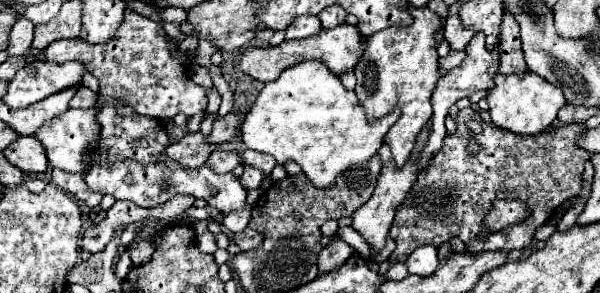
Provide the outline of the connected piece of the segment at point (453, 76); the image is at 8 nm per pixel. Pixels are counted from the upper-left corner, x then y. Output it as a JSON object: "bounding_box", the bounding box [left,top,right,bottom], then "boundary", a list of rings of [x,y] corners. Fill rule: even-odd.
{"bounding_box":[416,32,498,172],"boundary":[[[478,32],[478,34],[470,40],[470,44],[468,44],[468,48],[466,48],[466,58],[462,60],[462,64],[456,66],[456,68],[452,68],[452,70],[446,70],[446,72],[440,76],[440,80],[438,80],[434,92],[432,92],[432,108],[434,108],[434,114],[432,114],[432,118],[430,118],[428,142],[424,144],[418,160],[416,160],[418,172],[422,172],[422,170],[428,166],[428,160],[440,150],[440,146],[442,146],[442,142],[444,142],[444,136],[446,136],[444,120],[446,120],[446,116],[448,116],[450,106],[456,104],[460,98],[472,96],[472,94],[478,92],[478,90],[490,90],[492,84],[494,84],[494,74],[496,74],[496,72],[498,72],[498,50],[496,50],[496,48],[494,48],[492,52],[486,50],[486,46],[484,46],[484,34]]]}

